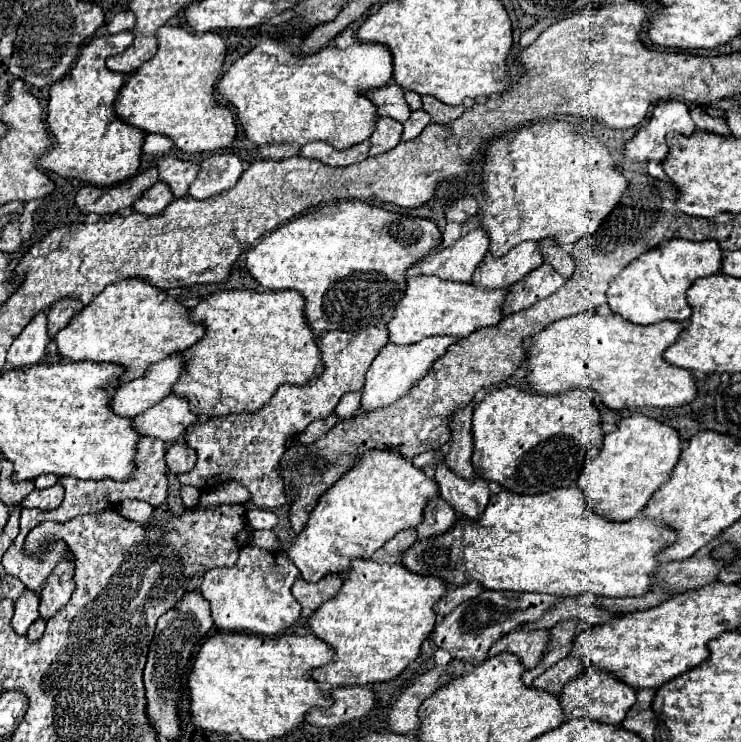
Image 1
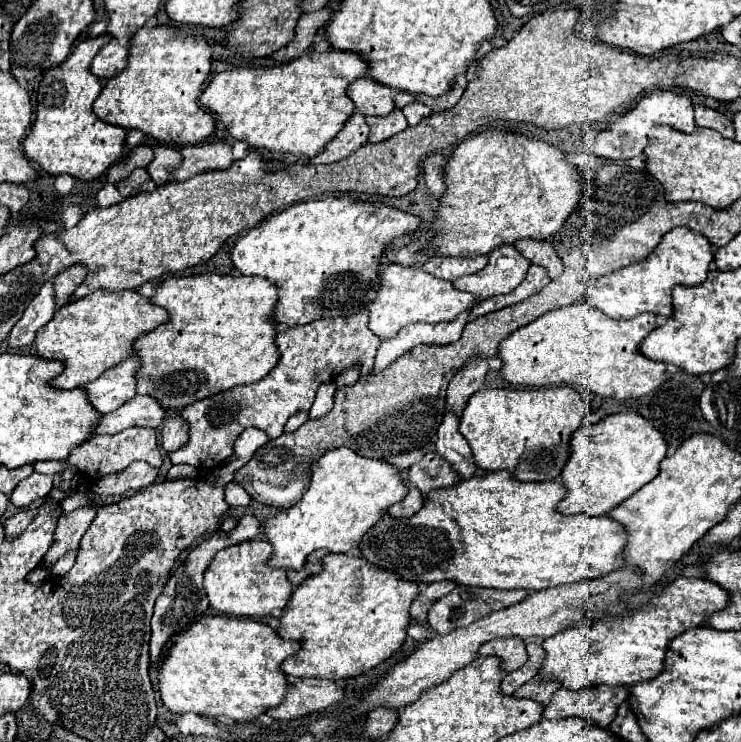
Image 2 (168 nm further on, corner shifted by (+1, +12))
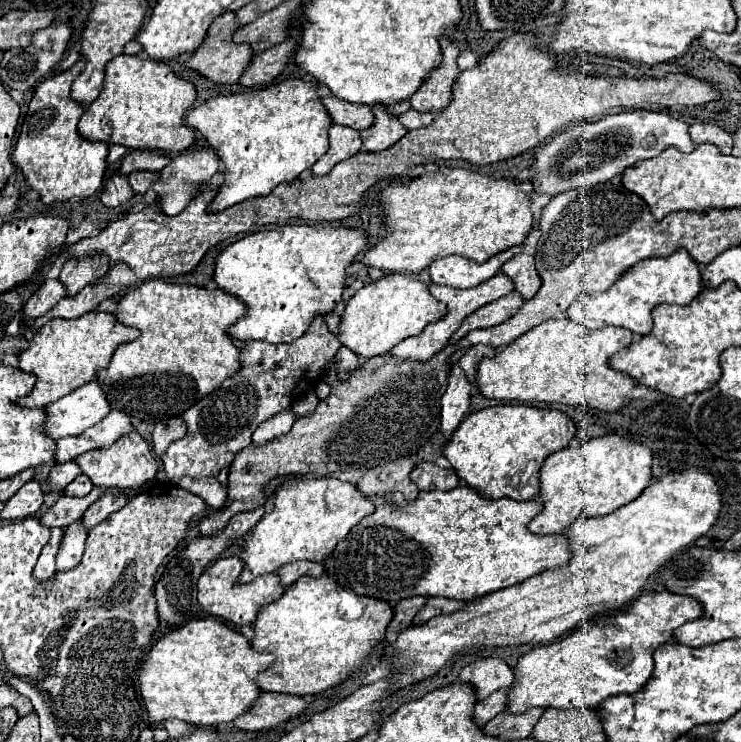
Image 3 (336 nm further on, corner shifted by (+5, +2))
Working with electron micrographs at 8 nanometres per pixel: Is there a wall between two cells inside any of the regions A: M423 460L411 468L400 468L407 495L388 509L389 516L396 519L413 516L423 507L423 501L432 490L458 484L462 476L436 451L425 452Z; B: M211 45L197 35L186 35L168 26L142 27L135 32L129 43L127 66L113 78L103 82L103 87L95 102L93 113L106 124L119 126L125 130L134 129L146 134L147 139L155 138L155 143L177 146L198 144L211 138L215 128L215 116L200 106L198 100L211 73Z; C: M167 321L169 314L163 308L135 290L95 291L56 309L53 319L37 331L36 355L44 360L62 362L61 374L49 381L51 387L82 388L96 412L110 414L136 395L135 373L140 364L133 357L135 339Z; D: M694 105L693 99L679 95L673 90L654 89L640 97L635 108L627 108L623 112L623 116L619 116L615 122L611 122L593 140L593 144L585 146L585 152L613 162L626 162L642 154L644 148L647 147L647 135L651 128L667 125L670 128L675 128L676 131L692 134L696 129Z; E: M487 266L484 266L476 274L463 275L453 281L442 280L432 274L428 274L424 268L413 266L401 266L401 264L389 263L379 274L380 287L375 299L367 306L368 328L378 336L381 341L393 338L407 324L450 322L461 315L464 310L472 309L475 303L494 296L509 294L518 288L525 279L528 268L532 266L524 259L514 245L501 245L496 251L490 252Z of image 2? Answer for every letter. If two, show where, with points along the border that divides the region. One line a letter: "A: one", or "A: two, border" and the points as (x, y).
A: two, border (408, 469), (408, 479), (424, 498)
B: one
C: two, border (132, 357), (129, 356), (108, 367), (81, 387)
D: one
E: two, border (452, 281), (451, 283), (457, 289), (467, 291), (478, 300)

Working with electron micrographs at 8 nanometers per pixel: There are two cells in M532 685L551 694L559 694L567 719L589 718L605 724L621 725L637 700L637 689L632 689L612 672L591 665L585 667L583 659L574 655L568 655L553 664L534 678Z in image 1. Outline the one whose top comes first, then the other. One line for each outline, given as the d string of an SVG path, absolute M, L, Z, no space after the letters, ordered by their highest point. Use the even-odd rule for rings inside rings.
M568 655L534 678L532 685L551 694L561 695L564 685L580 674L583 668L585 668L583 659Z
M587 666L576 675L572 681L566 683L560 695L560 702L567 719L589 718L590 720L605 722L605 724L621 725L630 708L637 700L637 689L624 683L612 672Z

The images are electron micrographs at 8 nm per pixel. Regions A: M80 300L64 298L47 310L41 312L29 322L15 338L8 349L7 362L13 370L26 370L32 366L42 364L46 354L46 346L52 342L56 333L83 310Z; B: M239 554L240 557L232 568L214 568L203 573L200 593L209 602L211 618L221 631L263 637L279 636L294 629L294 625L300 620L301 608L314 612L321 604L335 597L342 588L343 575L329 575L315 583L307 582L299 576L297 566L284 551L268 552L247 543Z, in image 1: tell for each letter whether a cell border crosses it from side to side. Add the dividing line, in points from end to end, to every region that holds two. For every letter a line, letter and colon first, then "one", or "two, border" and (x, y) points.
A: two, border (47, 313), (46, 332), (49, 341)
B: two, border (298, 575), (293, 581), (290, 590), (291, 595), (301, 607)

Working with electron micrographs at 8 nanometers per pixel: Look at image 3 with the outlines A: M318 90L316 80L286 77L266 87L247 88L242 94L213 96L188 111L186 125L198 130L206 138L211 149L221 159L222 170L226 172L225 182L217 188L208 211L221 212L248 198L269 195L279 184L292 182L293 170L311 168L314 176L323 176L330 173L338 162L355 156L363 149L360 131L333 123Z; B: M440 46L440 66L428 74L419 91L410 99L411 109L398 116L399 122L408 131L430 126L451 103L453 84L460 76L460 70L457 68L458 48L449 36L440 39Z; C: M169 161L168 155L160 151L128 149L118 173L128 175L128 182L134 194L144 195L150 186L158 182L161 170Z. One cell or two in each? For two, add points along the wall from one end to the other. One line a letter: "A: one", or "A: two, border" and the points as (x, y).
A: two, border (334, 123), (328, 129), (329, 144), (326, 151), (312, 167)
B: two, border (411, 109), (430, 111), (437, 116)
C: two, border (160, 172), (136, 170), (128, 175)

